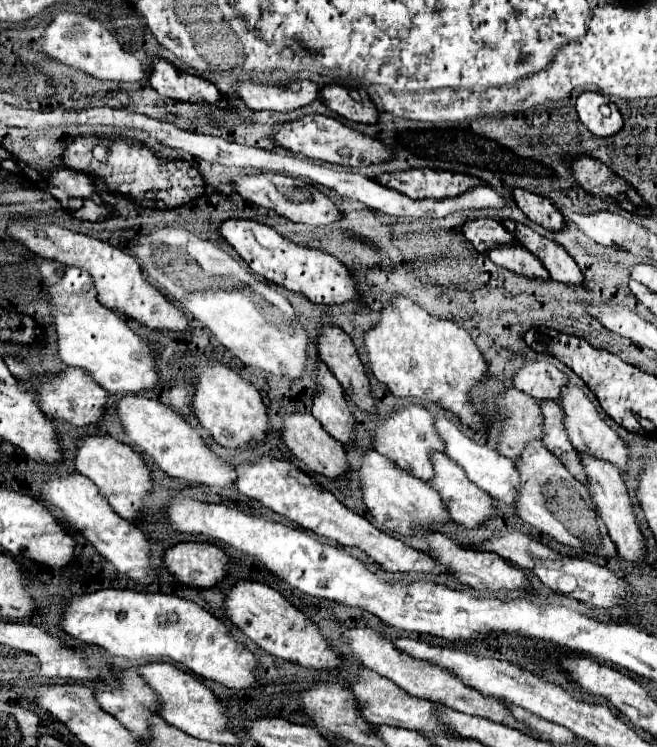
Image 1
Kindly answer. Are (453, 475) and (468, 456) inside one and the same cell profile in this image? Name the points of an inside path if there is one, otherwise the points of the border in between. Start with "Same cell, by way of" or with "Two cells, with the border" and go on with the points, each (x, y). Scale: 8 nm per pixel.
Two cells, with the border (445, 453), (450, 459), (458, 463), (460, 467), (463, 467), (465, 474), (468, 475), (472, 483), (487, 491), (495, 500)

